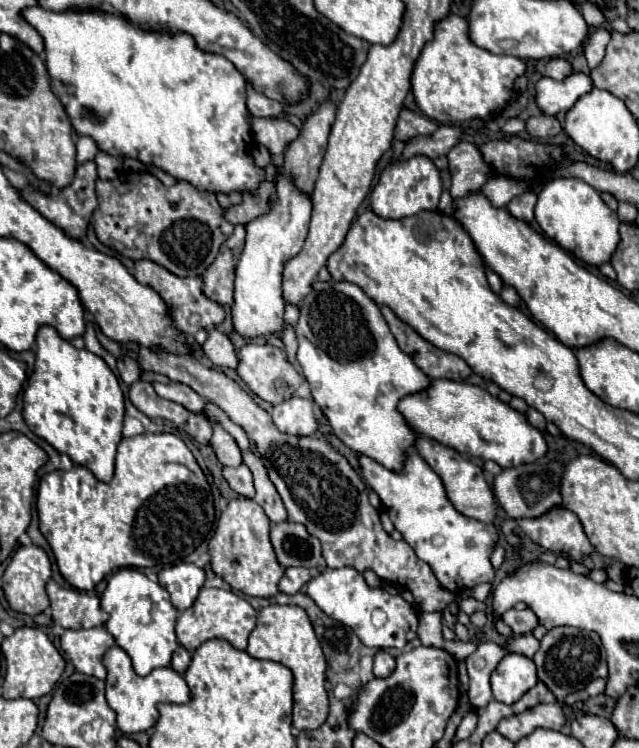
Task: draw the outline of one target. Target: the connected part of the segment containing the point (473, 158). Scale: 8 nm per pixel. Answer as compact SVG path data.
M458 142L446 158L452 174L450 194L454 200L480 192L480 186L490 178L490 166L478 158L478 148L470 142Z

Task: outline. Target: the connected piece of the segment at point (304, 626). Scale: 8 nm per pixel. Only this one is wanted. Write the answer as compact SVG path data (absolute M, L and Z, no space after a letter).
M272 604L258 612L256 628L250 634L246 652L254 658L274 660L284 664L294 674L294 714L292 726L296 730L320 728L328 718L328 690L326 690L326 658L314 634L306 610L300 606Z

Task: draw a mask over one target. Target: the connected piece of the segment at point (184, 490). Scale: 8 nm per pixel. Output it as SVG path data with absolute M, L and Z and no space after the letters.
M140 434L140 436L132 436L132 438L122 438L122 442L118 444L118 456L116 456L116 474L112 478L112 482L100 482L86 466L74 466L72 470L64 472L64 470L56 470L46 474L40 480L38 486L38 500L36 500L36 510L38 510L38 518L40 518L40 532L46 536L58 570L60 574L66 578L66 582L78 590L92 590L104 576L108 576L112 570L116 568L126 568L126 566L134 566L134 568L146 568L146 566L172 566L182 562L188 554L192 554L210 534L212 526L214 526L214 502L212 502L212 490L210 484L204 476L204 472L200 470L196 458L192 456L192 452L188 450L188 446L174 434Z

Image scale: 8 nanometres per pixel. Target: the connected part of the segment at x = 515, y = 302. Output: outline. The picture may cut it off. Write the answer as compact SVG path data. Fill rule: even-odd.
M502 286L502 292L500 292L500 296L504 298L504 302L508 302L510 306L518 306L518 308L522 308L524 310L524 306L522 306L522 302L520 302L520 296L518 296L518 292L512 288L512 286Z

